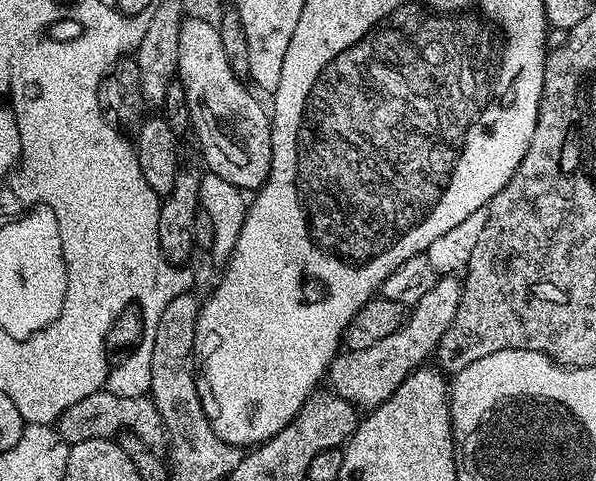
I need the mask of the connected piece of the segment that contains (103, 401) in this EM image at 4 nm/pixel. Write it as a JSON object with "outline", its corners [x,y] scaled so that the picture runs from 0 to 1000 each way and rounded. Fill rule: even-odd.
{"outline":[[[166,813],[134,830],[134,838],[121,838],[121,846],[101,861],[94,877],[99,906],[106,909],[112,925],[121,927],[156,909],[190,911],[206,894],[227,900],[242,921],[253,929],[273,923],[275,894],[268,854],[258,844],[250,823],[232,827],[201,827],[176,813]]]}

